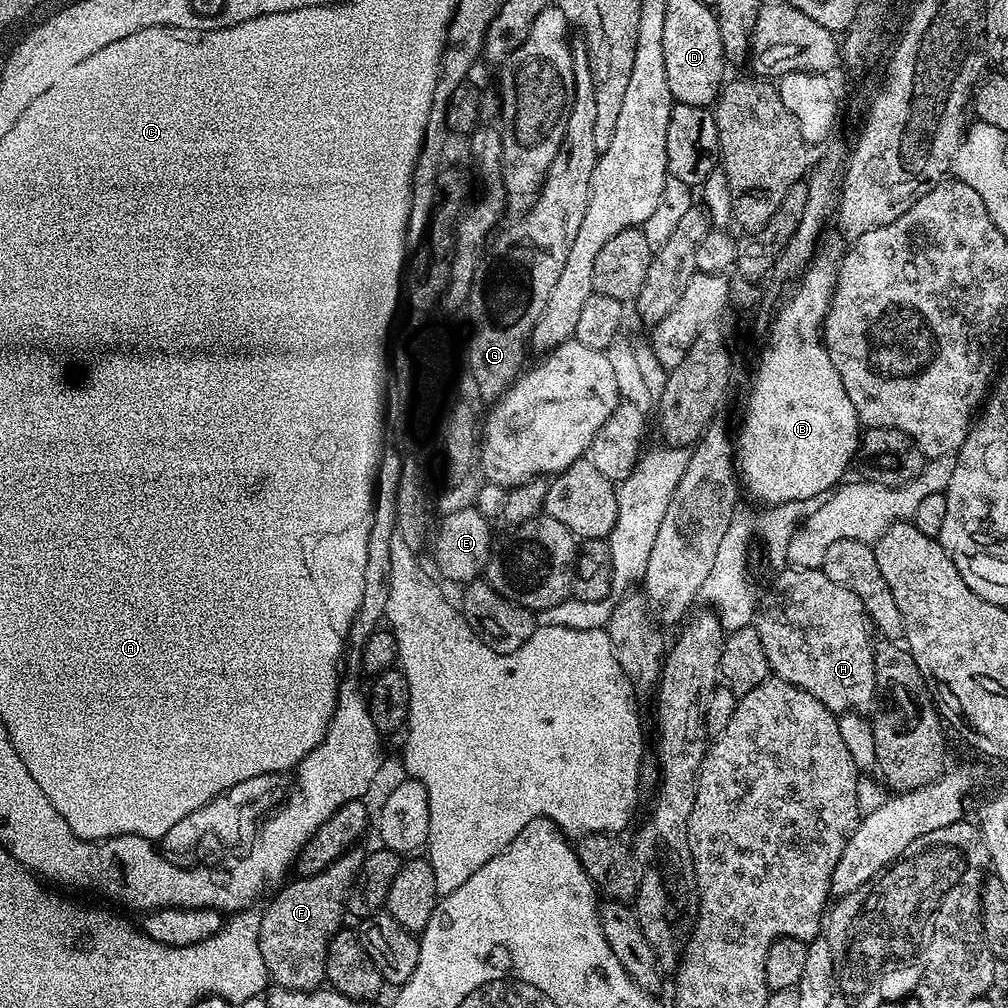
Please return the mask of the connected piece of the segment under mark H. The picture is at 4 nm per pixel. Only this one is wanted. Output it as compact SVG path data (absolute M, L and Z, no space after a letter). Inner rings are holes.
M784 566L777 572L780 573L777 574L776 581L773 582L772 589L768 592L768 597L765 600L763 597L762 603L759 605L754 617L754 627L758 630L758 638L762 638L762 650L766 650L766 658L768 659L771 675L777 680L785 680L802 690L806 690L810 694L814 694L814 698L818 698L818 702L822 702L831 712L837 714L853 710L865 710L864 708L870 707L872 699L878 696L876 671L874 670L874 632L870 627L870 621L866 610L862 606L862 602L850 590L838 586L838 582L832 582L830 578L826 578L826 574L820 568L793 568L791 566Z

